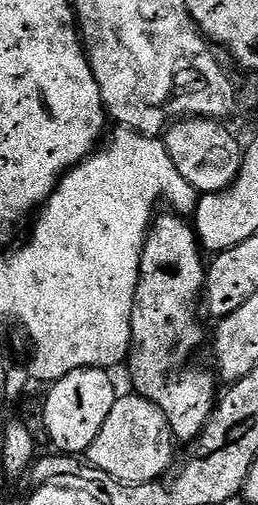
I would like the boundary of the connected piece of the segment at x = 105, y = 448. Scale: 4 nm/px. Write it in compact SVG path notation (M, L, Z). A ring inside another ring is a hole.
M120 394L113 409L109 409L109 417L105 417L105 425L101 425L101 433L97 433L97 441L89 445L85 459L119 483L153 483L166 476L163 474L175 455L175 447L177 440L171 434L169 421L165 421L165 413L153 401L144 395Z

